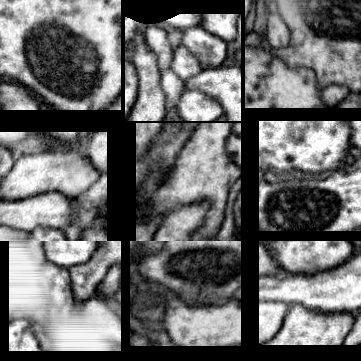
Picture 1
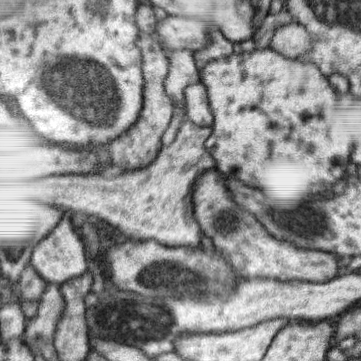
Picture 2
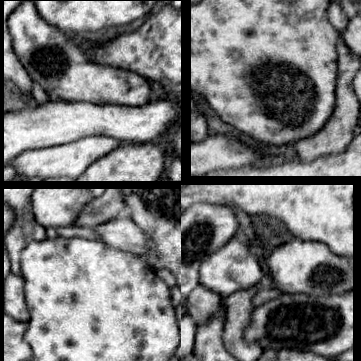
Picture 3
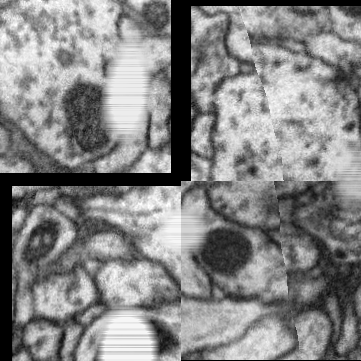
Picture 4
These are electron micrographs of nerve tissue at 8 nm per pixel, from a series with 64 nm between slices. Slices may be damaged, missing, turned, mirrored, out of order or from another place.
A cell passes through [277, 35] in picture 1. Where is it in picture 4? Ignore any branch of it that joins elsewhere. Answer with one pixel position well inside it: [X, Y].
[346, 55]

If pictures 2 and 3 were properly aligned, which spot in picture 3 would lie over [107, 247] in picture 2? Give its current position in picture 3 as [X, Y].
[279, 248]

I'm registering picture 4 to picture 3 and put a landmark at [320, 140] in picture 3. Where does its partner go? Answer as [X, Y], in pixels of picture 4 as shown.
[114, 154]

